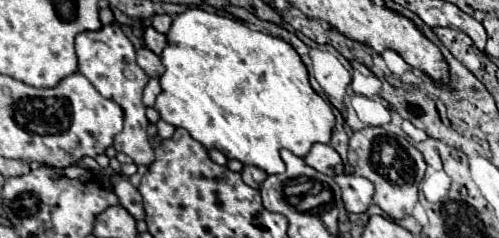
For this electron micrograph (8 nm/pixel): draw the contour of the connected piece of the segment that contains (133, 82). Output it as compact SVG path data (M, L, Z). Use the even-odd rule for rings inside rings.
M119 24L103 26L95 32L83 32L77 36L77 58L79 58L79 72L101 92L101 96L117 102L123 108L125 126L123 132L117 134L113 146L117 152L125 152L133 158L137 166L153 164L153 148L147 138L147 116L145 104L141 102L143 88L149 82L149 76L137 66L135 62L135 48L129 38L123 34Z

